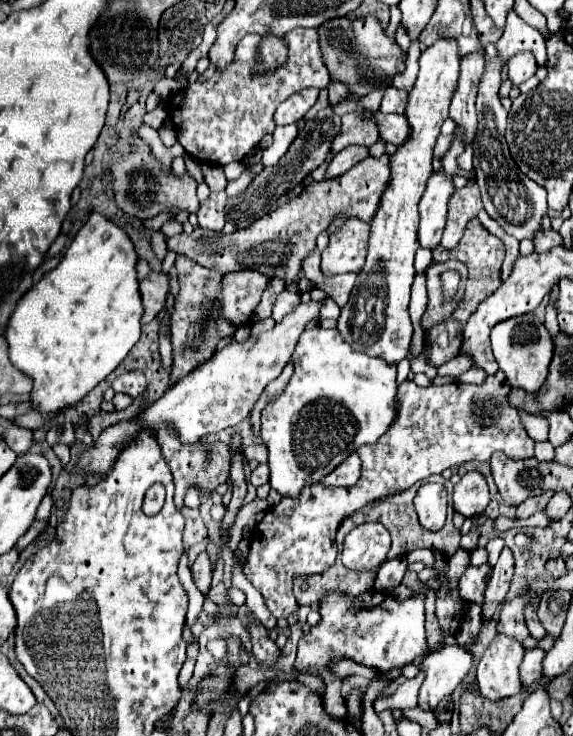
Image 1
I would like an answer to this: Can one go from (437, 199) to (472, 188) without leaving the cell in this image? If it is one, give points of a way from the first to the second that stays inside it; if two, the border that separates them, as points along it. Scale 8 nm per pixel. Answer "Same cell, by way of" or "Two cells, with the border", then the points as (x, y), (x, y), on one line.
Two cells, with the border (440, 244), (447, 221), (448, 201), (449, 198), (452, 197), (452, 195), (454, 194), (455, 190)

